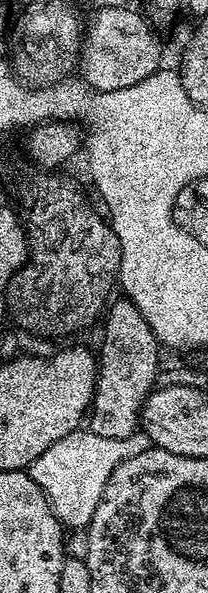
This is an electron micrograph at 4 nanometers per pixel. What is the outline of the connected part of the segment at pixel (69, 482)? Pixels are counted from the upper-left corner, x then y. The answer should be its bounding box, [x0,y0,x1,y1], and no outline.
[27,428,152,530]

